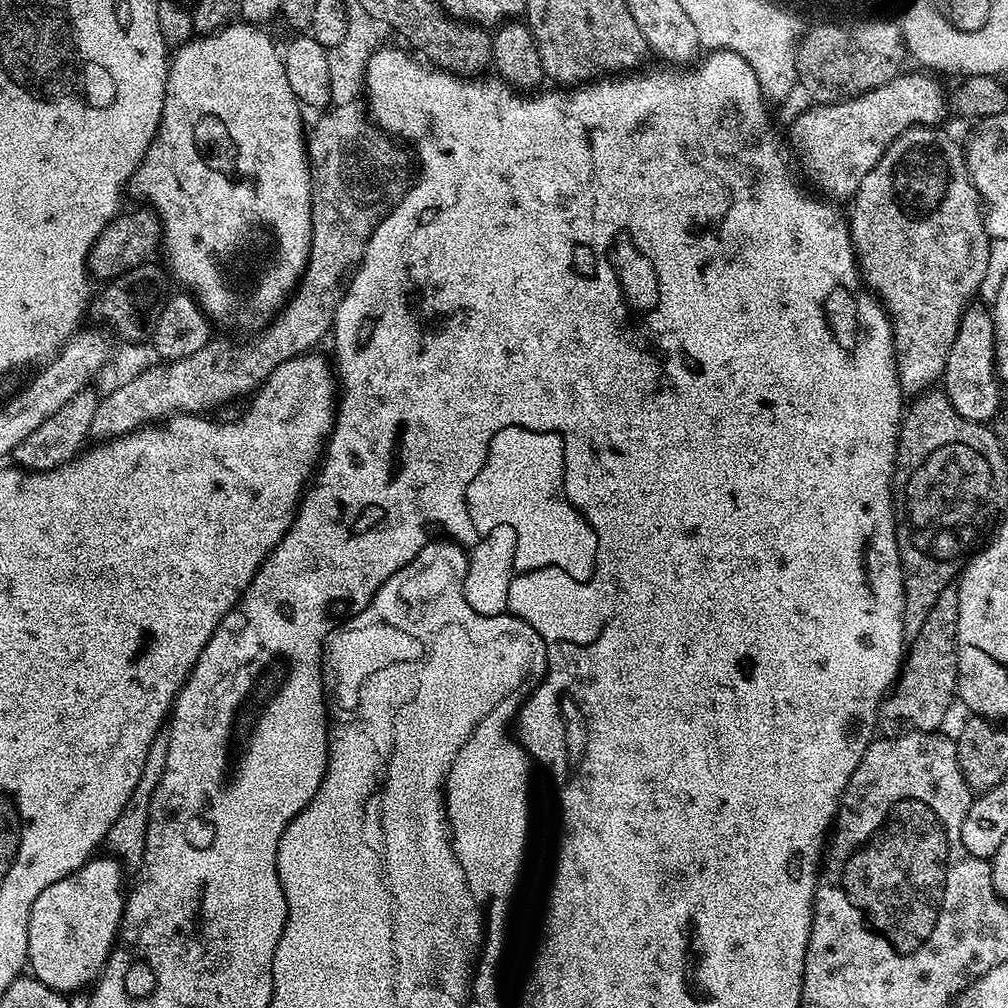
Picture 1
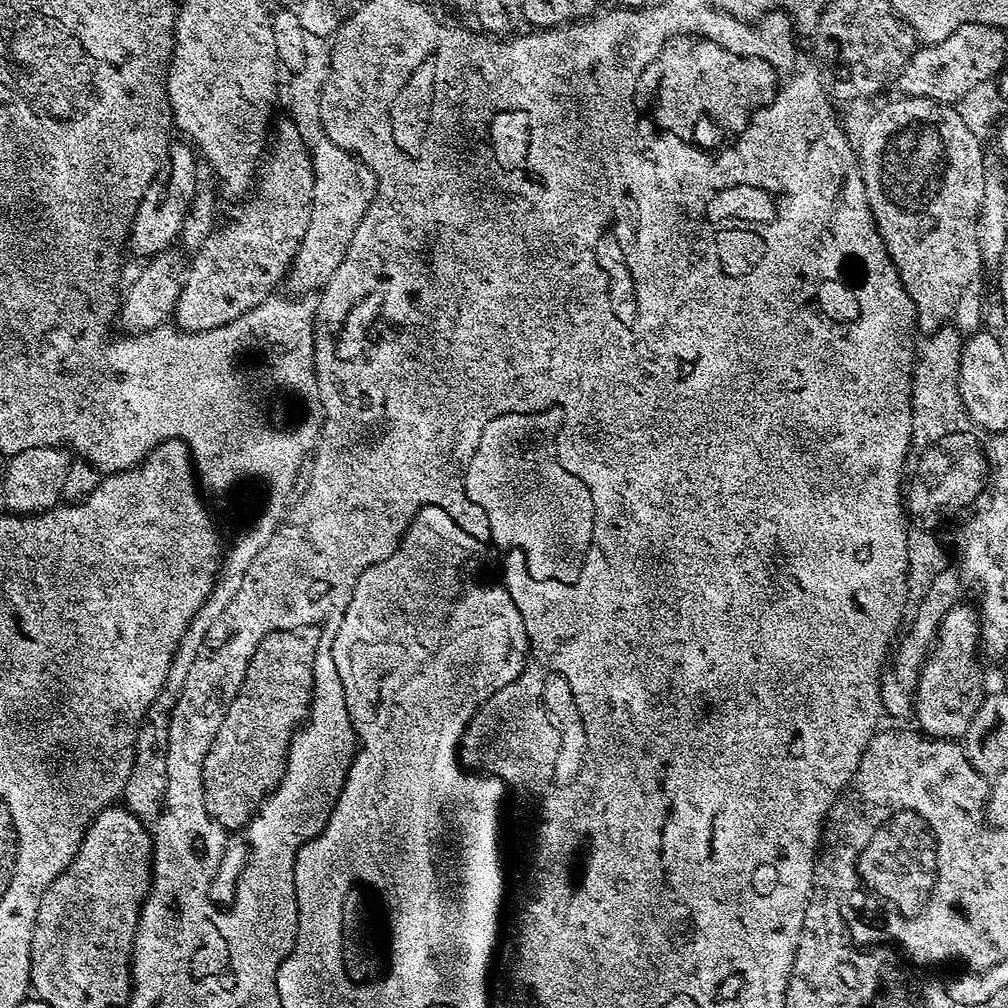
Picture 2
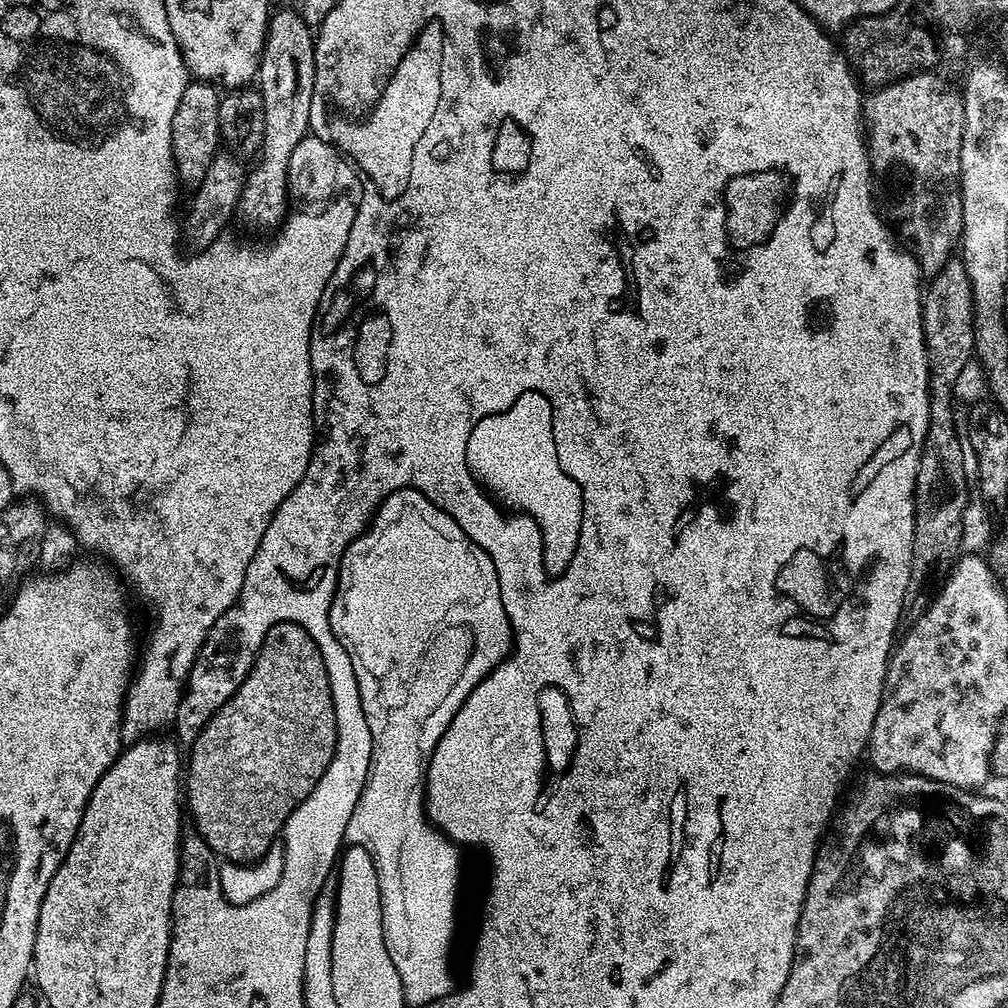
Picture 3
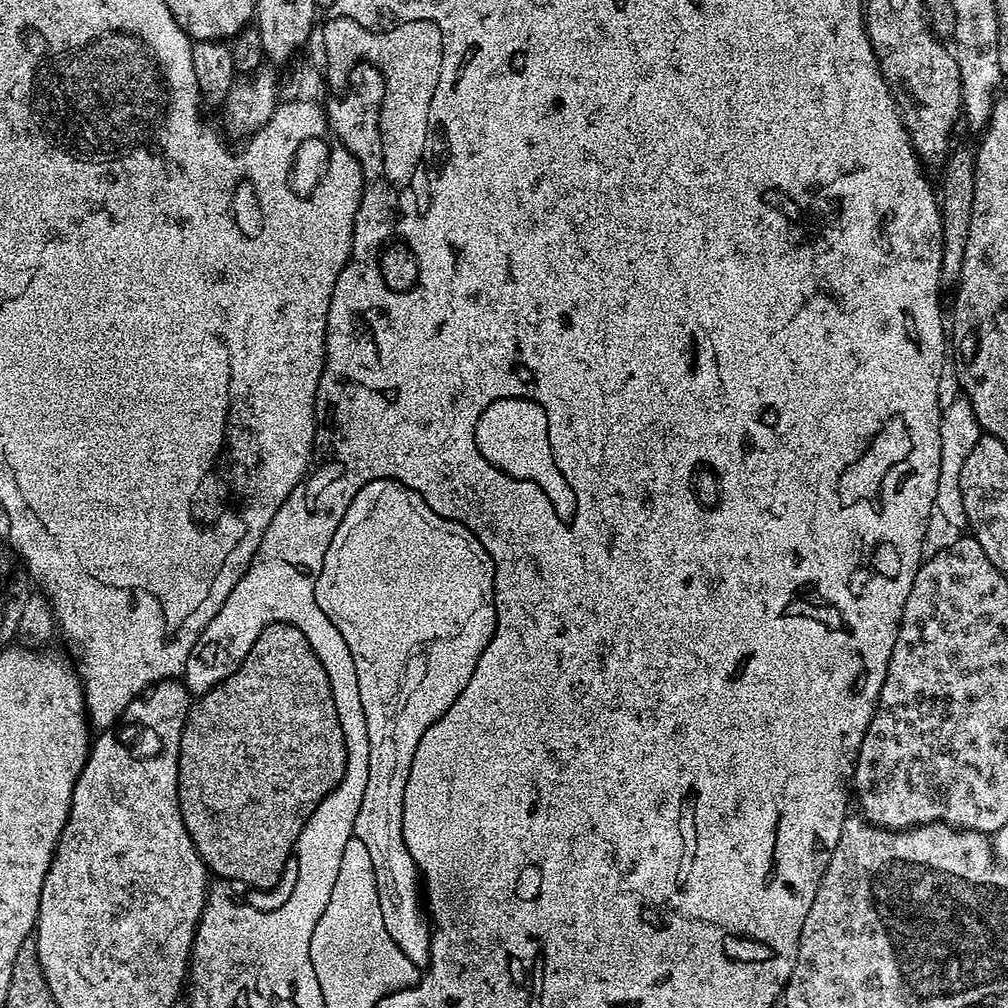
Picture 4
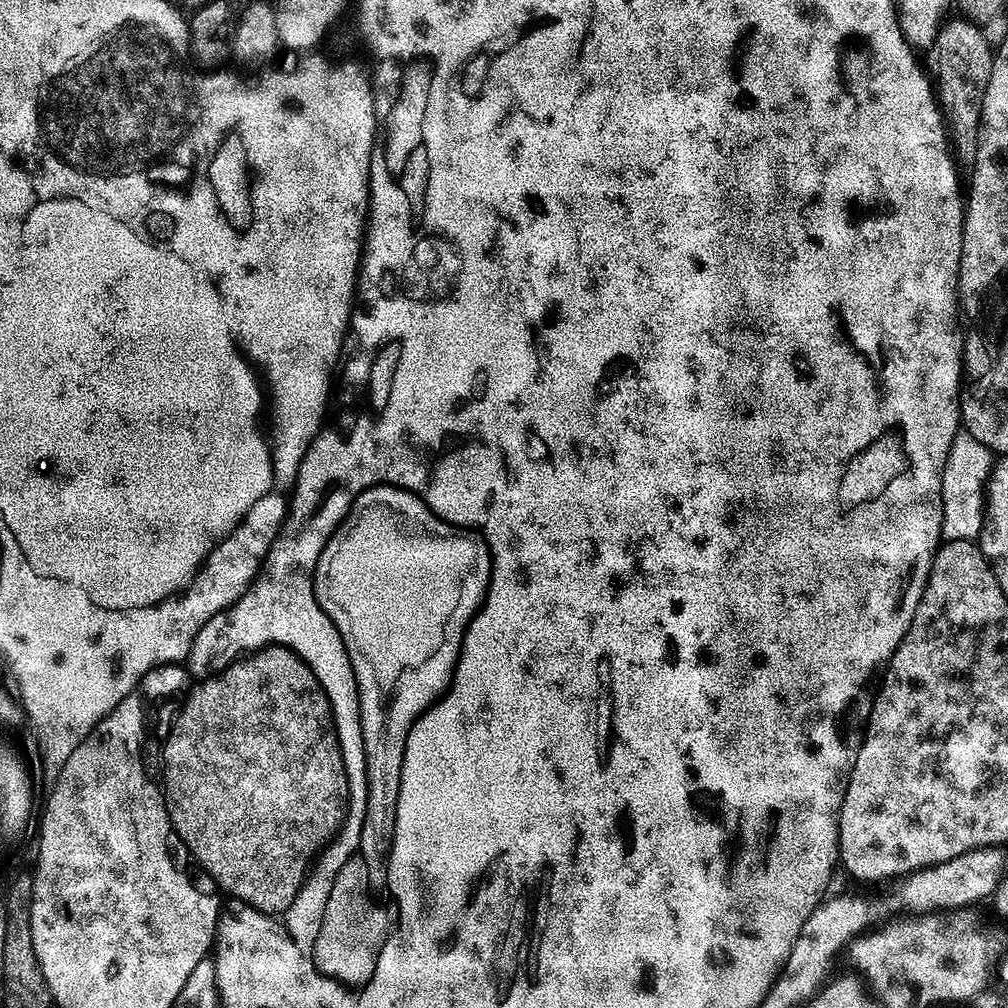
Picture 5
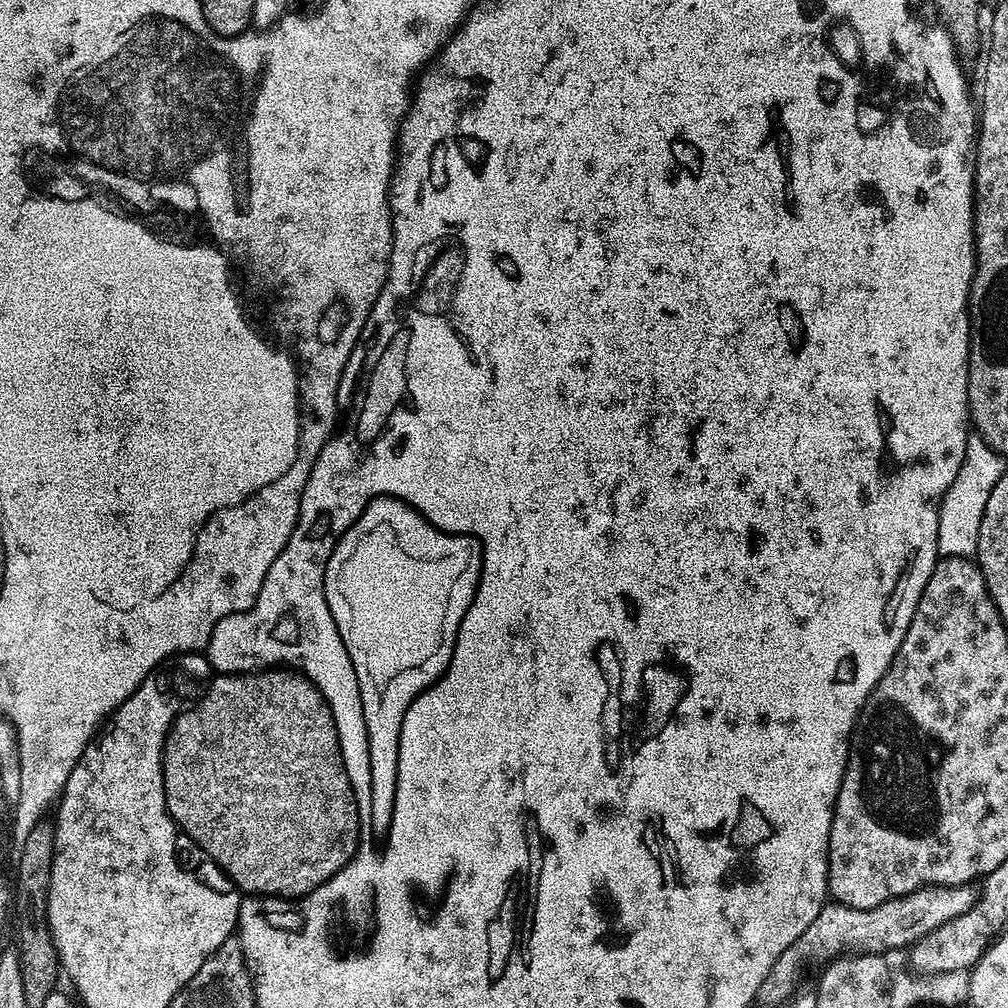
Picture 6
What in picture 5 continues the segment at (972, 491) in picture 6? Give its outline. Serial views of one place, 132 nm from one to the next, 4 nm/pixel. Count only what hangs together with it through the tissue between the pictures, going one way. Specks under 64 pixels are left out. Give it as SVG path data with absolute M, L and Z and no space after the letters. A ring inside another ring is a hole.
M967 430L957 432L946 458L942 473L942 526L941 537L949 540L975 541L984 528L986 481L992 472L994 453Z

